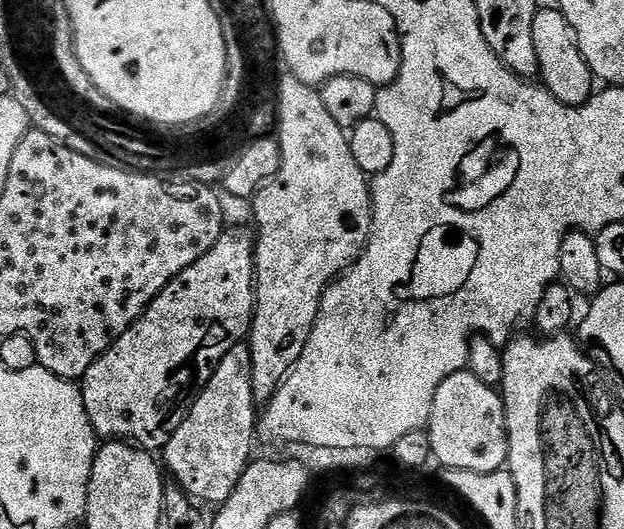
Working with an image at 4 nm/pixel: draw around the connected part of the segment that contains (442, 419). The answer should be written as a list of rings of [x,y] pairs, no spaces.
[[[470,371],[450,374],[450,378],[438,386],[426,431],[435,463],[445,464],[445,469],[490,474],[507,465],[508,427],[504,417],[504,397]]]

